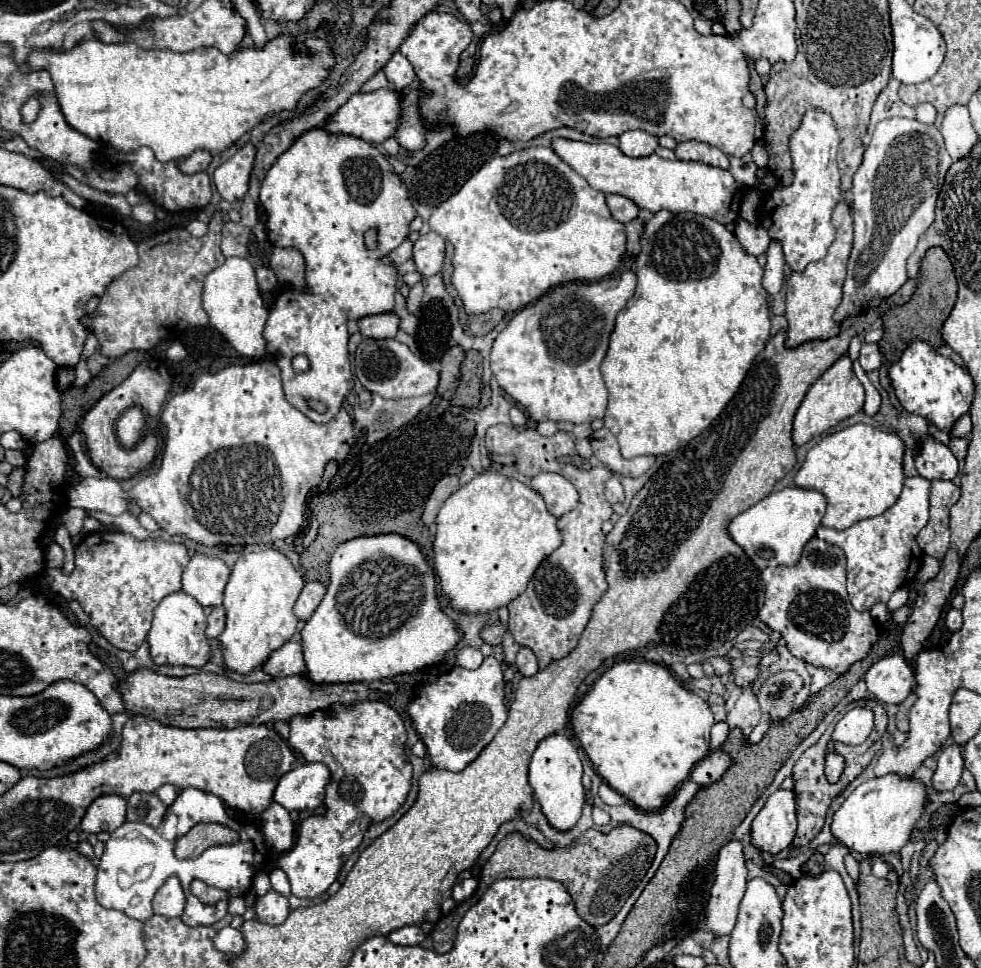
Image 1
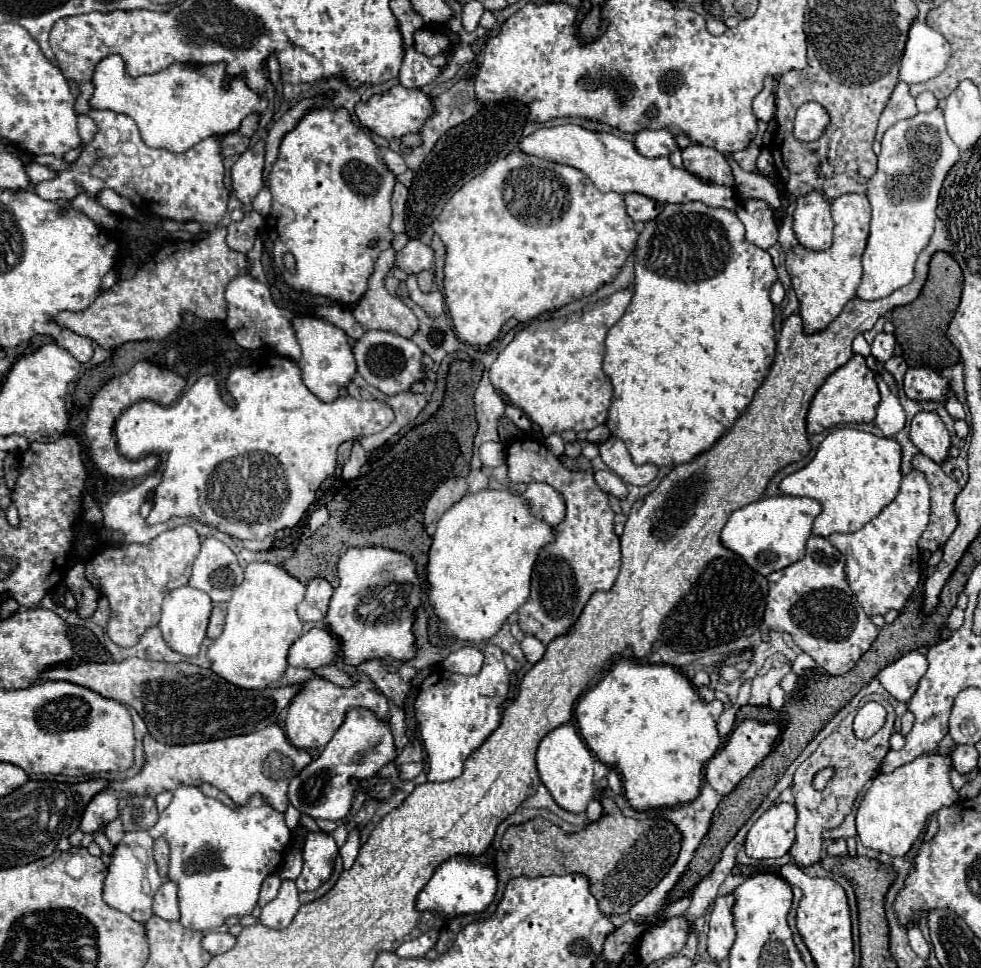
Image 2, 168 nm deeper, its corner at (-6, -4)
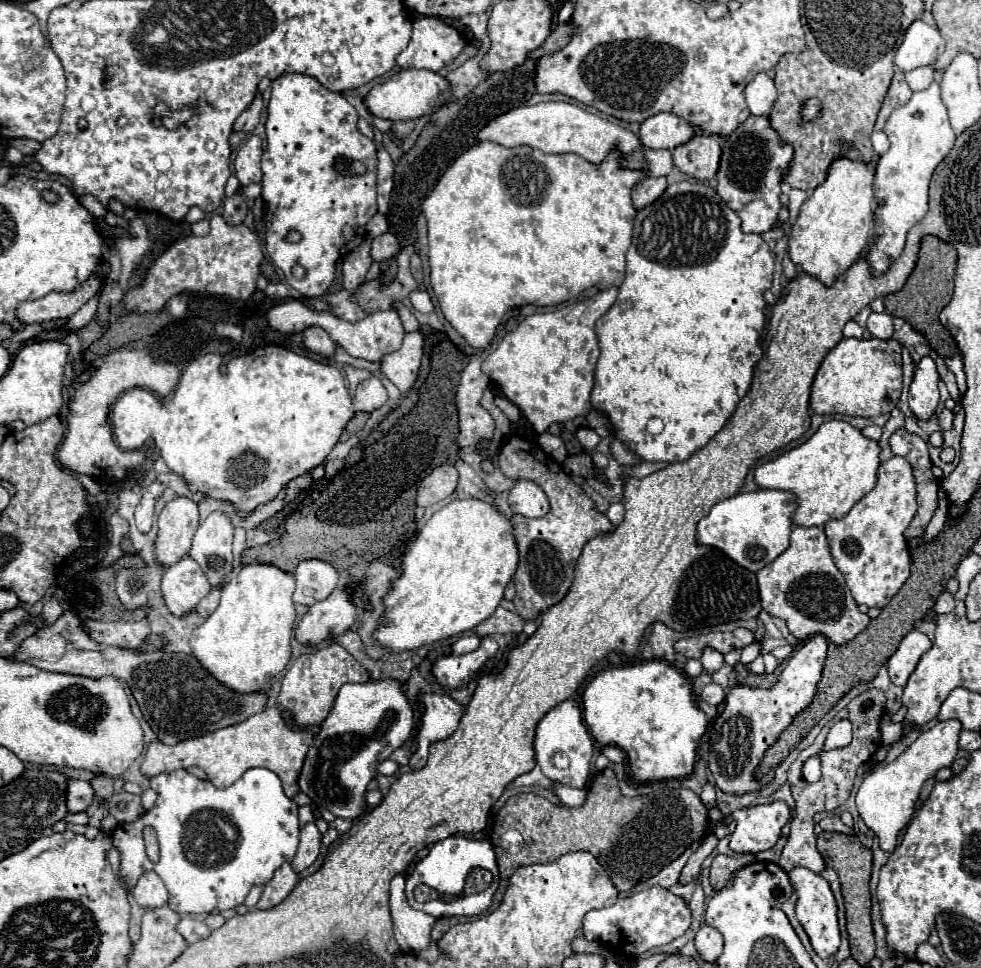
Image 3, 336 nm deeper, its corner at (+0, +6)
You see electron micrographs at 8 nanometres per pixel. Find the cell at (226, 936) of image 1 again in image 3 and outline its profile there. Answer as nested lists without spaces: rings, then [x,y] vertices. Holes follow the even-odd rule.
[[[183,918],[177,924],[177,930],[183,934],[183,938],[187,942],[199,942],[199,940],[203,940],[203,938],[207,938],[211,934],[211,928],[205,922],[193,920],[193,918]]]

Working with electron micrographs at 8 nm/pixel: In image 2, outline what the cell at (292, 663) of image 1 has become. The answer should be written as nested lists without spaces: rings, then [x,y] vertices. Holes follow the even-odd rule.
[[[315,626],[293,642],[289,650],[289,664],[317,670],[321,666],[331,664],[339,650],[341,650],[339,638],[333,632],[329,632],[329,628]]]

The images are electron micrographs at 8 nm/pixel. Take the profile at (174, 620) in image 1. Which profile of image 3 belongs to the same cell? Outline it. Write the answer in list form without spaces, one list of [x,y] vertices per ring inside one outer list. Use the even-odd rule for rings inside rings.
[[[189,556],[167,568],[161,580],[161,594],[165,606],[177,618],[185,618],[187,614],[191,614],[197,608],[199,600],[209,592],[211,584],[207,582],[197,562]]]

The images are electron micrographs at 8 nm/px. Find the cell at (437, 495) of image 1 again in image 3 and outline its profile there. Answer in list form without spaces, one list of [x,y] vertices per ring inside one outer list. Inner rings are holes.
[[[439,466],[435,468],[429,476],[425,476],[425,480],[421,482],[419,490],[417,490],[417,506],[431,506],[435,502],[441,502],[445,498],[449,498],[459,482],[459,474],[455,470],[455,466]]]

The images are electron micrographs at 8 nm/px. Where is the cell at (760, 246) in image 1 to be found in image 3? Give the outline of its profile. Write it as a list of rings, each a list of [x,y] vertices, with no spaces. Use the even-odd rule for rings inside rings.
[[[749,116],[729,138],[723,140],[723,156],[717,172],[715,190],[723,202],[741,218],[741,230],[745,234],[767,232],[781,208],[779,182],[793,156],[791,146],[783,146],[779,134],[771,128],[763,116]]]

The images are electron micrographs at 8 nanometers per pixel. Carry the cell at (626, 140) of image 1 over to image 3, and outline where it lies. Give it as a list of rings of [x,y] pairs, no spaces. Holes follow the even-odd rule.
[[[669,112],[647,118],[639,130],[639,138],[643,146],[651,150],[661,150],[661,148],[673,150],[679,144],[685,144],[687,140],[691,140],[693,136],[695,132],[691,124],[687,124],[683,118],[677,118],[675,114],[669,114]]]

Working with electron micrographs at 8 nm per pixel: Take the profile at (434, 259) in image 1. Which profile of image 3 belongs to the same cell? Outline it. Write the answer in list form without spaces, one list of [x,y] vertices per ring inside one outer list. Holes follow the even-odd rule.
[[[383,234],[373,240],[371,246],[371,256],[375,262],[383,262],[389,258],[395,258],[401,252],[401,244],[393,234]]]

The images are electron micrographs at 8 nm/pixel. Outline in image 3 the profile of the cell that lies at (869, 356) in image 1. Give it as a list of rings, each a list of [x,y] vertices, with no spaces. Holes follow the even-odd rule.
[[[883,312],[883,314],[871,314],[867,318],[867,330],[871,332],[873,338],[879,338],[879,340],[889,340],[893,336],[893,318]]]

